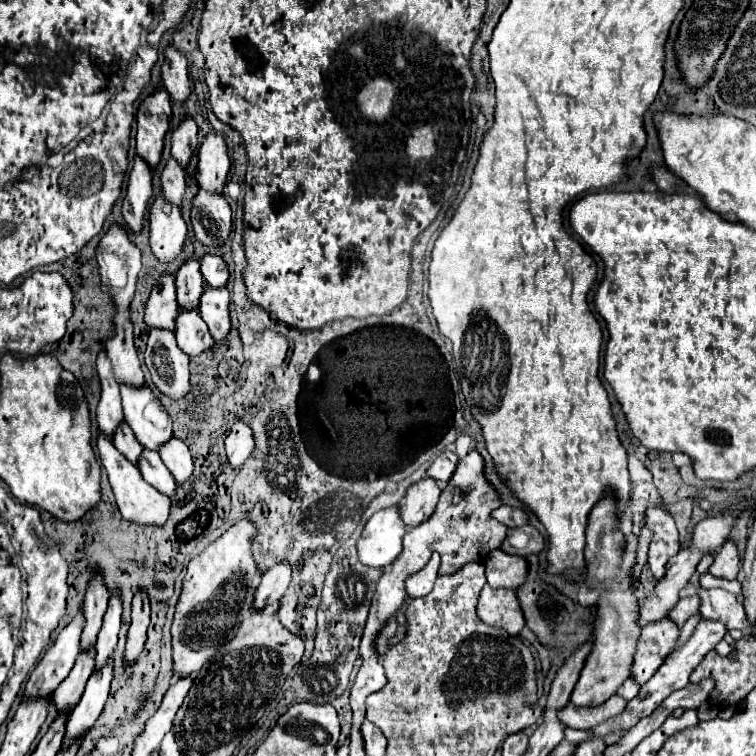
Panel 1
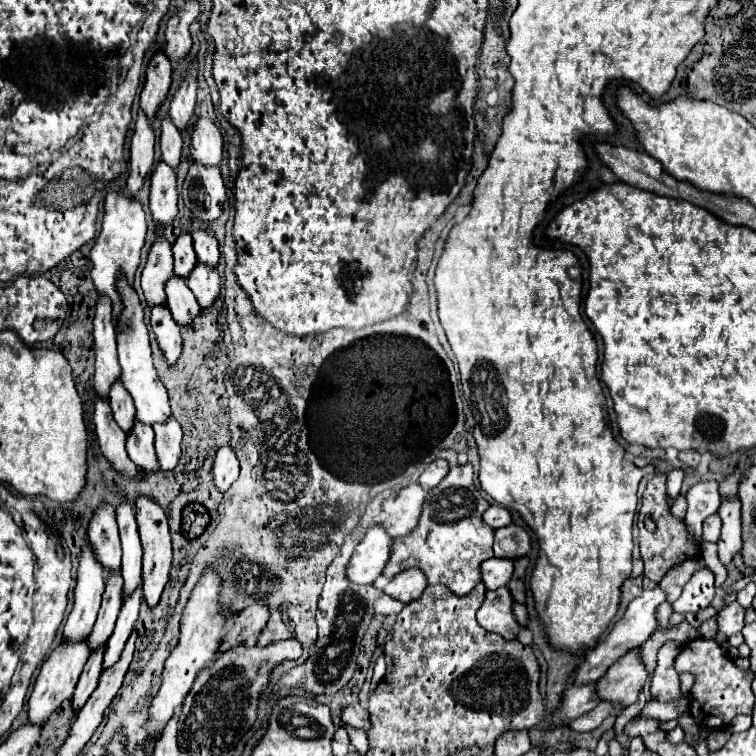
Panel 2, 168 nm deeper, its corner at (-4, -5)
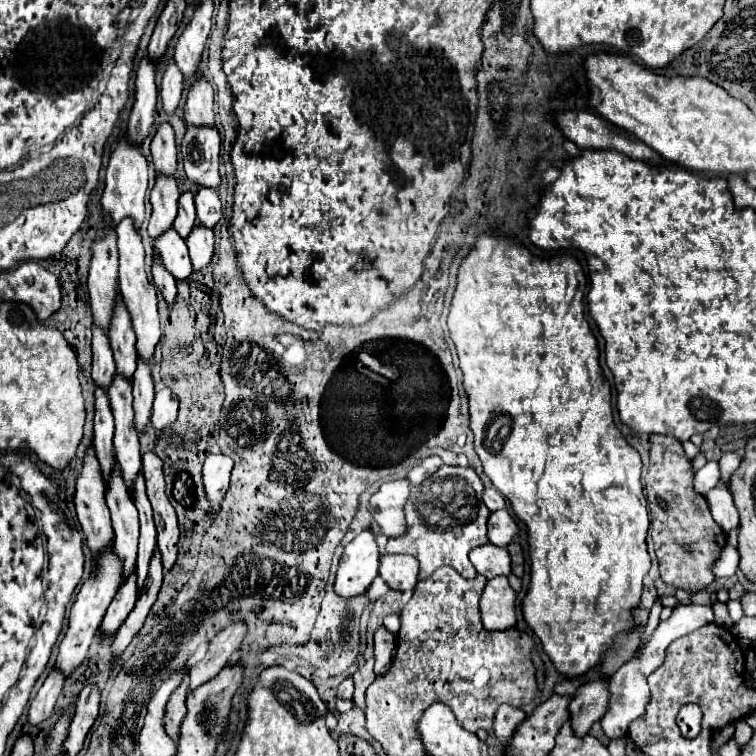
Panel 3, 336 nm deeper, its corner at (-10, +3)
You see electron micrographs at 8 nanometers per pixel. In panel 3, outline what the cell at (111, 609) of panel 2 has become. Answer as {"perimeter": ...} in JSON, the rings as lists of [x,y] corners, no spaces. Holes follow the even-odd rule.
{"perimeter":[[[118,467],[114,469],[114,481],[110,481],[106,491],[106,505],[112,515],[114,527],[114,553],[122,563],[120,583],[126,583],[128,577],[136,569],[136,553],[138,553],[138,511],[132,503],[132,497],[126,493],[122,485],[122,477],[118,477]]]}

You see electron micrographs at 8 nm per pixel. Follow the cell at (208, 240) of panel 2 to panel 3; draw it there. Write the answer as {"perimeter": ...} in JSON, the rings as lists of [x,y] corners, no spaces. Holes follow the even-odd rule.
{"perimeter":[[[198,189],[194,203],[198,211],[198,225],[206,229],[214,229],[216,223],[222,219],[222,207],[220,207],[218,193],[214,189]]]}

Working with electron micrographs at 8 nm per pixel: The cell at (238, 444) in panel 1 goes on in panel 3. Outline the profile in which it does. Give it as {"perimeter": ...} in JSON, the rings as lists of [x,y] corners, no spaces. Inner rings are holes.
{"perimeter":[[[212,453],[204,461],[202,475],[204,475],[206,495],[212,503],[212,513],[218,513],[220,509],[220,501],[230,485],[232,469],[234,469],[234,461],[224,453]]]}

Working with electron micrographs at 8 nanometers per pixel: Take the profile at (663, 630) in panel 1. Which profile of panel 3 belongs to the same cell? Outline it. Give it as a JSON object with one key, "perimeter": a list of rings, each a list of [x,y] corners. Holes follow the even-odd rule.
{"perimeter":[[[598,675],[596,679],[584,683],[574,693],[570,703],[570,719],[576,735],[586,735],[594,721],[600,721],[606,715],[610,703],[608,679]]]}

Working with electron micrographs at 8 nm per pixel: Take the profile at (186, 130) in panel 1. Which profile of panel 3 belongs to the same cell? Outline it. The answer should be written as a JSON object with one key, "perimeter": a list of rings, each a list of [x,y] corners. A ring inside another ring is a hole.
{"perimeter":[[[204,1],[192,15],[188,27],[180,35],[176,43],[176,53],[174,61],[178,69],[184,75],[184,83],[192,83],[196,79],[196,73],[200,69],[200,57],[206,45],[206,39],[210,35],[210,25],[212,25],[212,1]]]}

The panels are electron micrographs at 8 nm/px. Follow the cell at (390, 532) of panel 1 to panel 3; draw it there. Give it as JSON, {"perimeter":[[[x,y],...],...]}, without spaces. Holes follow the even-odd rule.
{"perimeter":[[[370,529],[362,531],[344,547],[336,573],[336,593],[346,599],[364,593],[378,575],[380,557],[382,553],[376,545],[376,535]]]}

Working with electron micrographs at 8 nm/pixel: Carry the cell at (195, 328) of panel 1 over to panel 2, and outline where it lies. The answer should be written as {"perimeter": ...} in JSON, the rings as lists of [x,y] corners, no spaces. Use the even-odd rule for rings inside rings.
{"perimeter":[[[172,275],[168,279],[168,285],[164,287],[164,291],[166,291],[168,307],[170,307],[176,323],[188,325],[200,313],[200,305],[182,277]]]}

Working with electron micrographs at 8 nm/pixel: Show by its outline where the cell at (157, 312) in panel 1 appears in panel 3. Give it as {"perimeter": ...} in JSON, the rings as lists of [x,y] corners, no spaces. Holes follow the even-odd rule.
{"perimeter":[[[156,177],[156,185],[150,191],[152,203],[152,217],[148,223],[150,243],[154,243],[162,233],[172,229],[178,213],[178,197],[180,191],[172,177]]]}

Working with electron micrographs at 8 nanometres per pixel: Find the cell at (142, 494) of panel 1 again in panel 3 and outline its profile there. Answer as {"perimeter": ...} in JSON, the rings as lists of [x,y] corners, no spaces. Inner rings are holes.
{"perimeter":[[[92,329],[92,331],[94,331],[94,337],[92,337],[92,353],[94,353],[92,379],[100,389],[108,391],[114,381],[114,373],[116,373],[112,349],[110,349],[108,337],[104,333],[98,333],[98,329]]]}

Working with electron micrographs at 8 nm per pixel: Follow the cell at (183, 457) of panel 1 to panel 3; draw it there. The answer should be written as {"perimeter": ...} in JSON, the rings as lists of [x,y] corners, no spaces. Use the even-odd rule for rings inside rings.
{"perimeter":[[[158,389],[154,407],[152,407],[152,427],[156,431],[164,431],[178,419],[178,397],[170,389]]]}

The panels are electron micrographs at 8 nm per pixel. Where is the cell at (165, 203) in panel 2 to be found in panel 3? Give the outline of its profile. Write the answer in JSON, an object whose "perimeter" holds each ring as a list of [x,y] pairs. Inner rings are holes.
{"perimeter":[[[162,123],[152,139],[152,163],[156,167],[156,173],[174,177],[176,165],[178,165],[178,151],[174,141],[174,129],[170,123]]]}

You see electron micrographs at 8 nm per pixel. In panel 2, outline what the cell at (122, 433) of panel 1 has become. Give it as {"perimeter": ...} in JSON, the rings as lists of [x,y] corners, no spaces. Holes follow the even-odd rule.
{"perimeter":[[[116,379],[116,383],[110,389],[110,407],[112,407],[116,423],[128,433],[134,425],[136,409],[134,409],[134,401],[130,393],[124,389],[124,385],[120,385],[120,379]]]}

